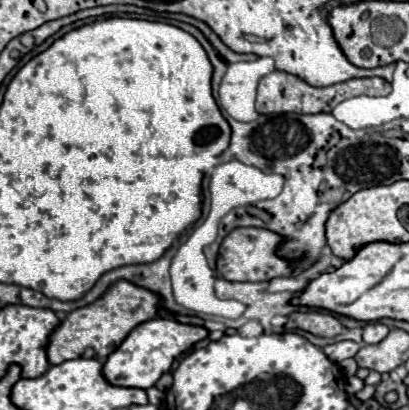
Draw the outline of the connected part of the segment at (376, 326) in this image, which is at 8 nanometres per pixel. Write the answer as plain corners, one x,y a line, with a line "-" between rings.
367,323
363,329
363,341
365,343
379,343
387,337
389,327
383,323

